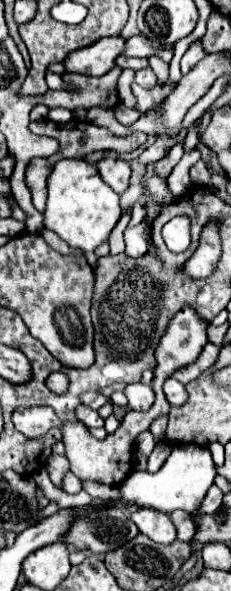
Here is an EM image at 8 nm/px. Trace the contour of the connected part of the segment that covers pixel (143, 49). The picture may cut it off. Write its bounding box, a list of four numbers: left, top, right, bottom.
[125,36,153,58]

